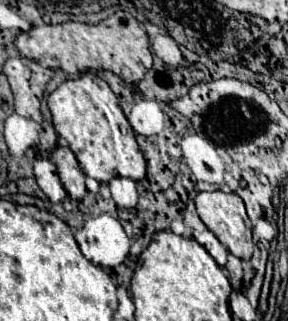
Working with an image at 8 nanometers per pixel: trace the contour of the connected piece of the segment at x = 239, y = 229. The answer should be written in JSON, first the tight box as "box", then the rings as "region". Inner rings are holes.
{"box":[196,191,254,259],"region":[[[212,191],[196,195],[196,209],[204,225],[218,237],[218,241],[236,257],[250,259],[254,251],[252,231],[246,225],[244,201],[236,193]]]}

